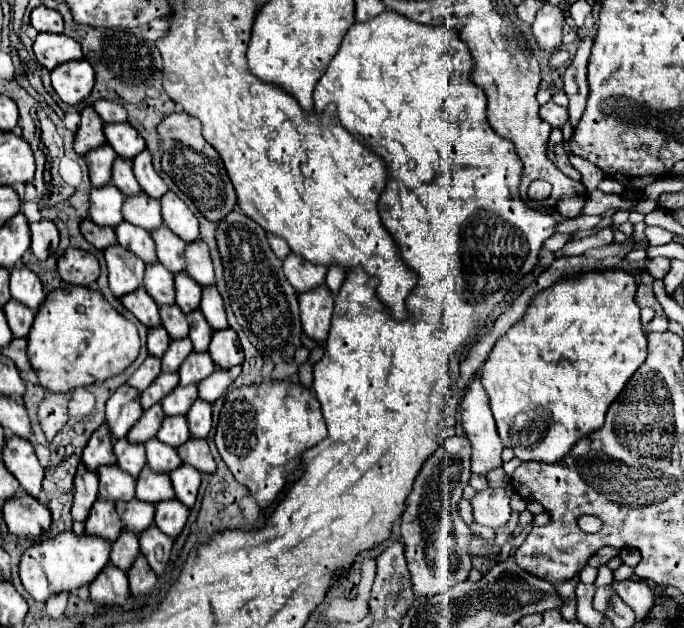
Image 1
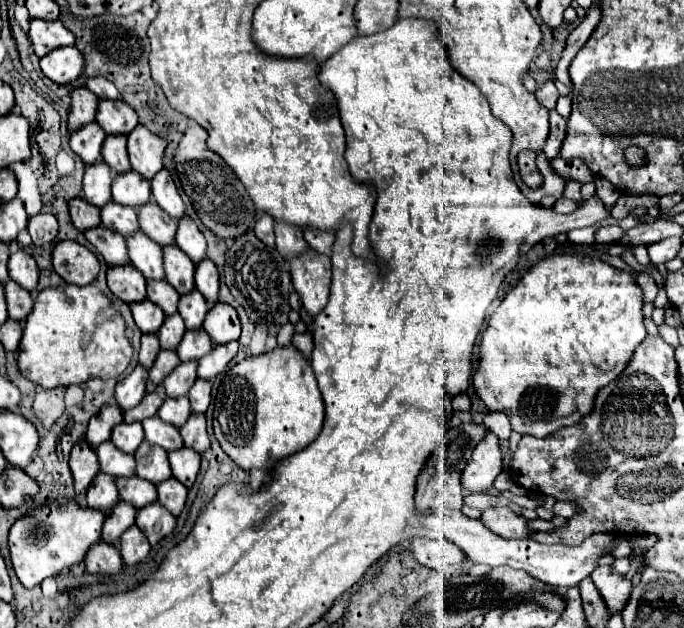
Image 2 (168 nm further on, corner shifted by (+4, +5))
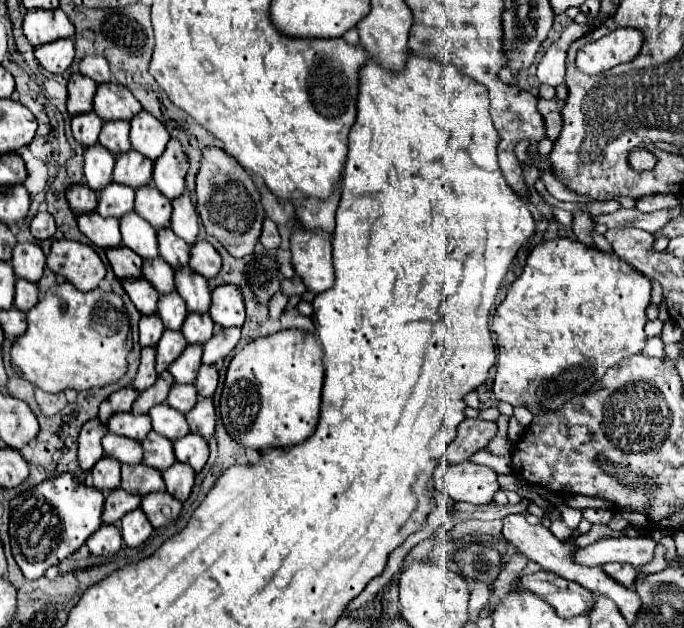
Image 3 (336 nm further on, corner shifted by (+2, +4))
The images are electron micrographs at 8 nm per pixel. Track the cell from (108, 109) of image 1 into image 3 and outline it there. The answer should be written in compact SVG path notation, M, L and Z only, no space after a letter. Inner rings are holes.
M92 54L92 56L86 56L80 60L80 72L88 78L92 78L96 84L102 84L102 82L112 82L112 74L110 74L110 68L108 68L108 62L106 58L100 58L98 54Z

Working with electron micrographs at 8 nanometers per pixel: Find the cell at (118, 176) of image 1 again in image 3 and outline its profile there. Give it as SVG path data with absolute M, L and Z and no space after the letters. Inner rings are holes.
M102 122L102 134L98 142L106 146L112 154L122 154L130 150L130 122Z

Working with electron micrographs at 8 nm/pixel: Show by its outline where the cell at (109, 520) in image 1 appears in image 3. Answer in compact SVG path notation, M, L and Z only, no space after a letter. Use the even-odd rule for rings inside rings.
M100 458L90 470L94 486L102 492L110 492L120 486L120 462L116 458Z

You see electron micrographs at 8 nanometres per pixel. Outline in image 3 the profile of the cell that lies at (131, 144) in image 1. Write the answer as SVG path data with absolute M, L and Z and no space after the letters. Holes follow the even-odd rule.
M116 82L98 84L94 96L94 112L102 120L132 120L140 110L140 102L128 88L122 88Z

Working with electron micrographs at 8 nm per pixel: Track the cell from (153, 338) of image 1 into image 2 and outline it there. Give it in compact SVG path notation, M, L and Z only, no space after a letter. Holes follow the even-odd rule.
M140 301L140 303L132 303L132 315L136 325L140 327L142 333L158 333L160 325L164 323L166 315L162 313L162 309L158 305L154 305L152 301Z

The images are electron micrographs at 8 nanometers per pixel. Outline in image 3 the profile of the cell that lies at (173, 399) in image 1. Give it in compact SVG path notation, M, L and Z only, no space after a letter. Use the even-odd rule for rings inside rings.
M186 346L186 350L170 364L168 370L176 382L188 384L196 380L200 364L202 364L202 346Z

